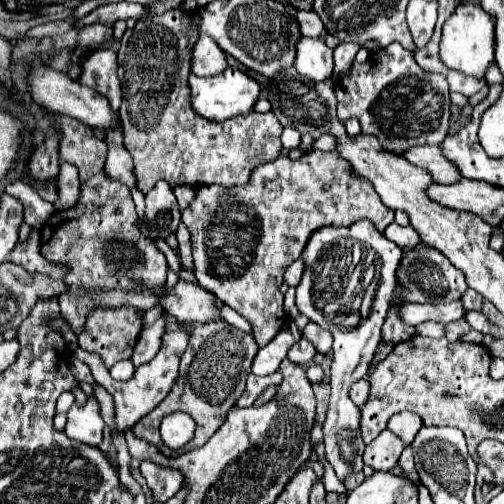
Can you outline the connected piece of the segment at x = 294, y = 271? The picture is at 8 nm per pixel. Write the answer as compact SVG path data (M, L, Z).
M295 260L293 264L287 266L283 280L287 286L297 286L301 280L301 274L303 274L303 260Z

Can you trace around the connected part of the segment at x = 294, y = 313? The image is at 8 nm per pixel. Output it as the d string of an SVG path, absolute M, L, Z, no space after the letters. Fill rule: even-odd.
M289 288L287 294L285 294L285 314L289 318L297 318L299 316L299 310L295 306L295 288Z

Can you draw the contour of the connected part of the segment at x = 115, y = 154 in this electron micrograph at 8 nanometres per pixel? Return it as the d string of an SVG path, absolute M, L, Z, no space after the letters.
M119 128L105 132L106 143L109 146L109 156L105 162L105 172L109 178L123 182L129 188L137 186L137 178L133 172L133 160L131 154L123 148L122 131Z

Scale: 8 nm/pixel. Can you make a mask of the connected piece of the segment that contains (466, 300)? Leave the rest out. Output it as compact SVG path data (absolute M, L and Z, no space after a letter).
M468 288L461 297L465 310L482 310L483 297L475 290Z

